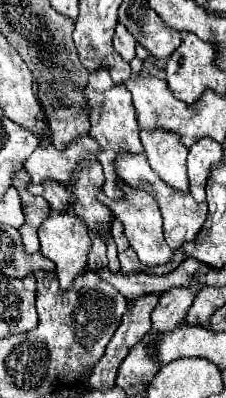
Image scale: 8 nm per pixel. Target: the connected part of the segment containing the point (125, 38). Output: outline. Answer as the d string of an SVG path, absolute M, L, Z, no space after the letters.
M118 22L116 32L114 32L114 50L116 50L126 62L130 62L130 60L136 56L134 48L136 48L136 38L126 30L124 24Z

